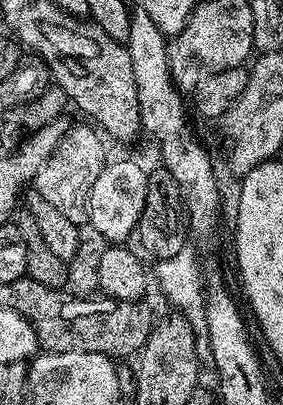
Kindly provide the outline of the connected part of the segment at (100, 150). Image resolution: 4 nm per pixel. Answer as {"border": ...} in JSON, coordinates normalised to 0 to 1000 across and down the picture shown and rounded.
{"border":[[[325,311],[314,314],[233,321],[230,336],[208,348],[180,388],[166,388],[166,398],[134,417],[124,444],[124,469],[145,479],[152,496],[194,506],[194,516],[208,516],[223,536],[276,556],[304,548],[322,467],[364,427],[378,400],[375,346]]]}

